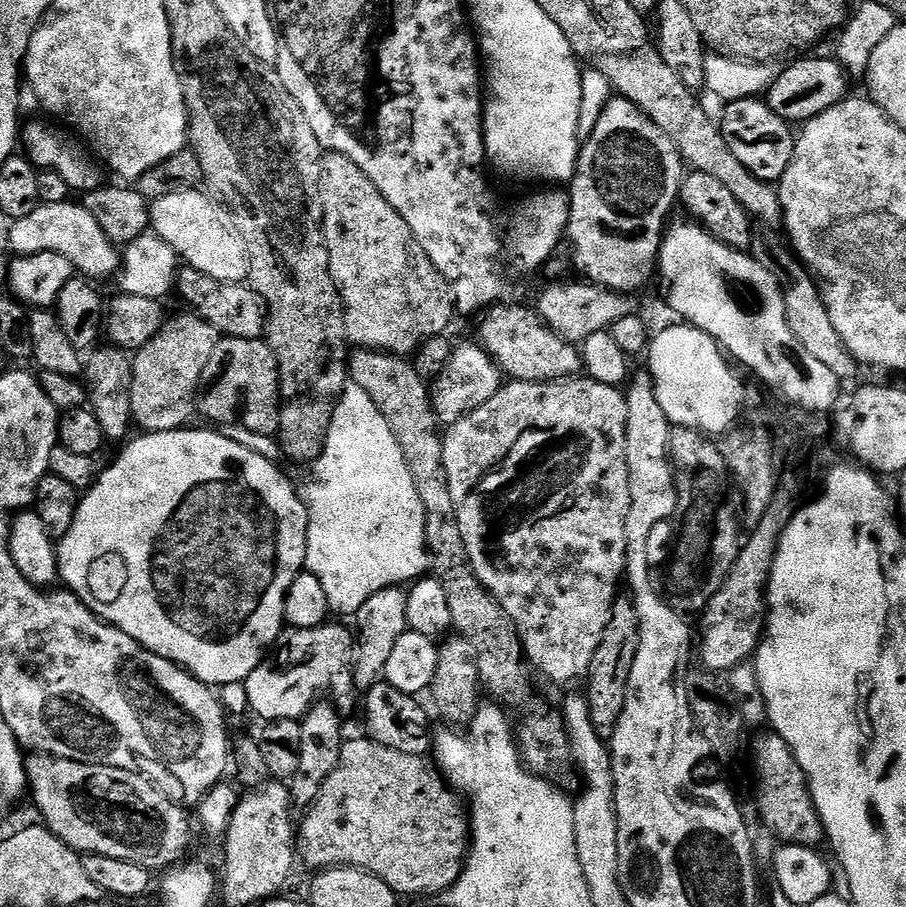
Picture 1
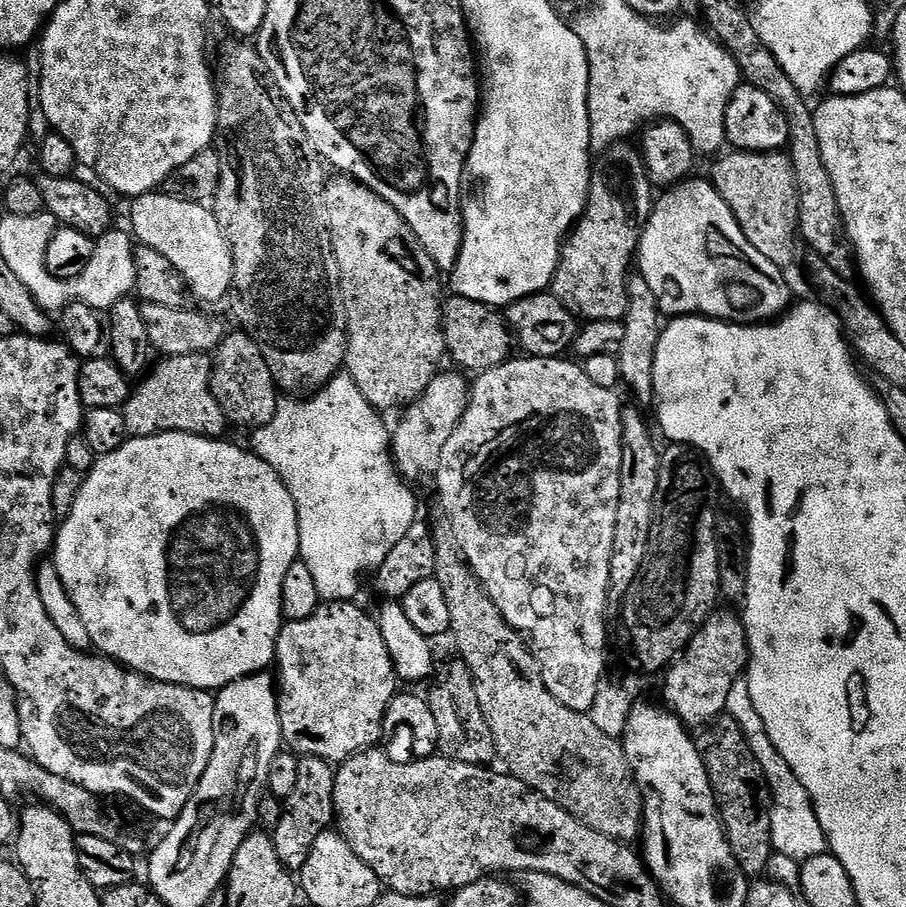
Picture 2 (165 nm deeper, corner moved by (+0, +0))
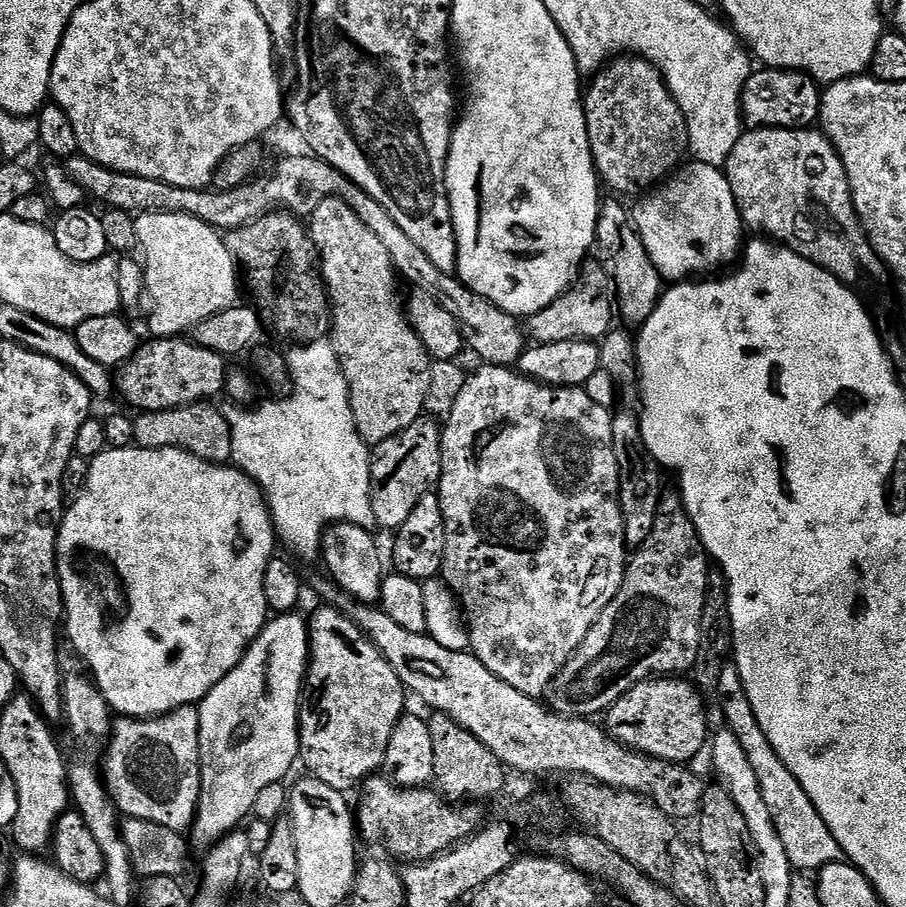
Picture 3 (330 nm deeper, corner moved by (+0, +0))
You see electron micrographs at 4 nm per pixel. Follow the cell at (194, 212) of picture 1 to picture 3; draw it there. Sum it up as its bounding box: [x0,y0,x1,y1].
[135,212,238,338]

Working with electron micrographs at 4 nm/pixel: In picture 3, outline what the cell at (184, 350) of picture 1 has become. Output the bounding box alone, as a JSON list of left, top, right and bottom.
[134,402,232,465]

